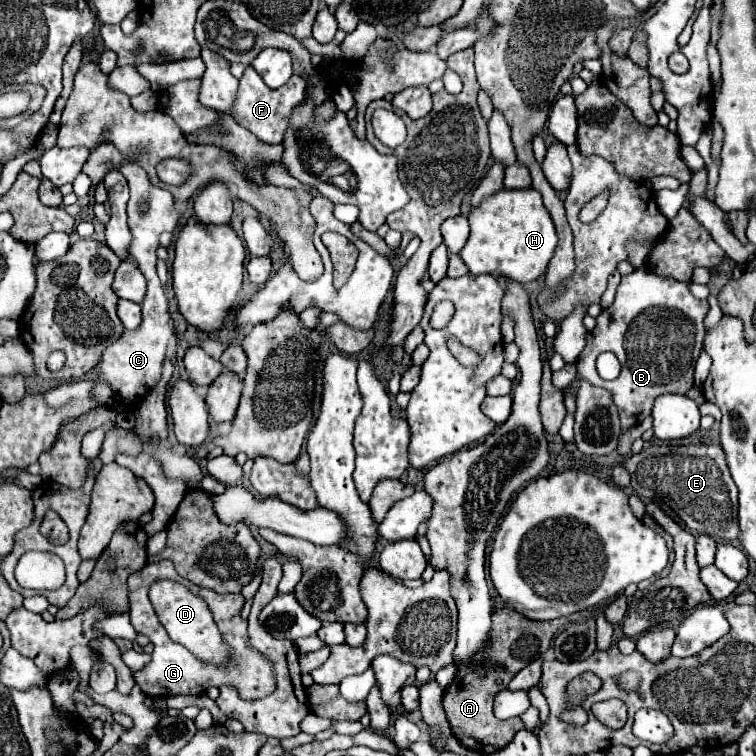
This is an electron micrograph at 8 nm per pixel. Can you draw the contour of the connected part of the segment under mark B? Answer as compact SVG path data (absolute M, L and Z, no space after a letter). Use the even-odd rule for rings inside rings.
M633 270L631 274L625 274L621 278L613 304L595 318L597 326L593 328L593 332L587 334L587 346L577 360L577 380L573 382L571 388L577 388L579 380L587 380L593 386L601 386L609 390L615 406L619 408L621 428L627 430L631 426L641 424L639 420L645 420L651 414L653 402L659 394L663 392L685 394L693 386L693 370L695 370L695 362L699 358L699 352L703 348L703 338L705 338L703 318L707 310L709 310L707 300L697 300L691 294L687 282L677 282L671 276L659 276L647 270ZM605 350L611 350L621 362L621 374L611 382L603 380L595 370L595 360Z

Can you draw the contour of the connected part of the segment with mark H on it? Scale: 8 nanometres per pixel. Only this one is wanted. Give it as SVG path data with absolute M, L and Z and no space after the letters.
M533 188L501 190L497 196L489 196L479 208L471 210L469 224L471 236L459 256L471 274L505 274L511 280L527 284L547 272L557 246L557 232L543 208L539 192Z

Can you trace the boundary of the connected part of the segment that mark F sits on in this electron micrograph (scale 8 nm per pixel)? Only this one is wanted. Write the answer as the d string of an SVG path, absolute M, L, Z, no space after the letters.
M249 66L249 68L245 68L245 72L243 72L241 80L239 80L239 96L237 96L237 102L235 102L235 116L261 142L281 144L283 130L287 130L287 126L285 126L287 116L291 114L291 108L303 100L305 90L307 90L305 80L297 75L293 75L285 85L277 88L277 90L267 88L267 84L263 84L261 76L255 74L253 68Z

